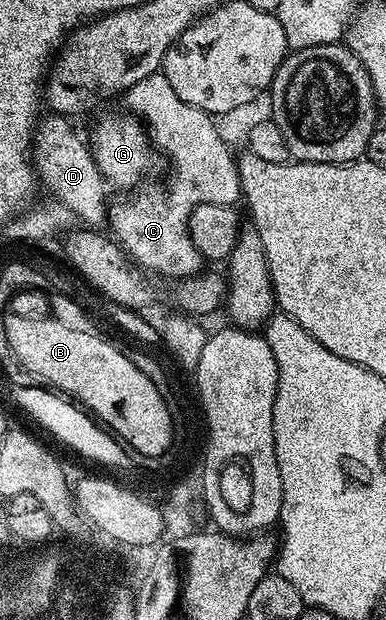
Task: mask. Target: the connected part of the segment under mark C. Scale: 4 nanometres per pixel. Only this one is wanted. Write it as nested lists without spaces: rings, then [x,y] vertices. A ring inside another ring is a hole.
[[[163,72],[141,79],[138,83],[134,83],[134,87],[125,89],[122,100],[128,104],[127,112],[135,115],[146,126],[146,132],[153,146],[168,156],[168,161],[172,164],[172,174],[168,177],[168,190],[165,193],[160,189],[152,189],[149,193],[133,192],[131,195],[120,195],[124,197],[118,198],[116,202],[113,200],[108,206],[107,228],[116,244],[141,270],[149,269],[152,273],[161,273],[164,277],[172,277],[171,279],[195,277],[205,268],[206,262],[198,247],[194,247],[192,237],[188,233],[188,217],[192,214],[195,205],[218,203],[235,206],[241,200],[240,176],[236,170],[237,158],[234,153],[232,157],[223,135],[216,130],[216,125],[212,122],[215,121],[213,114],[198,107],[190,107],[190,103],[178,99],[174,87],[170,87]]]

